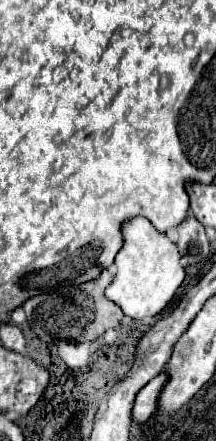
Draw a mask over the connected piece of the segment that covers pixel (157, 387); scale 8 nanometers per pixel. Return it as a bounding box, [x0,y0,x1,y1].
[133,372,167,422]

